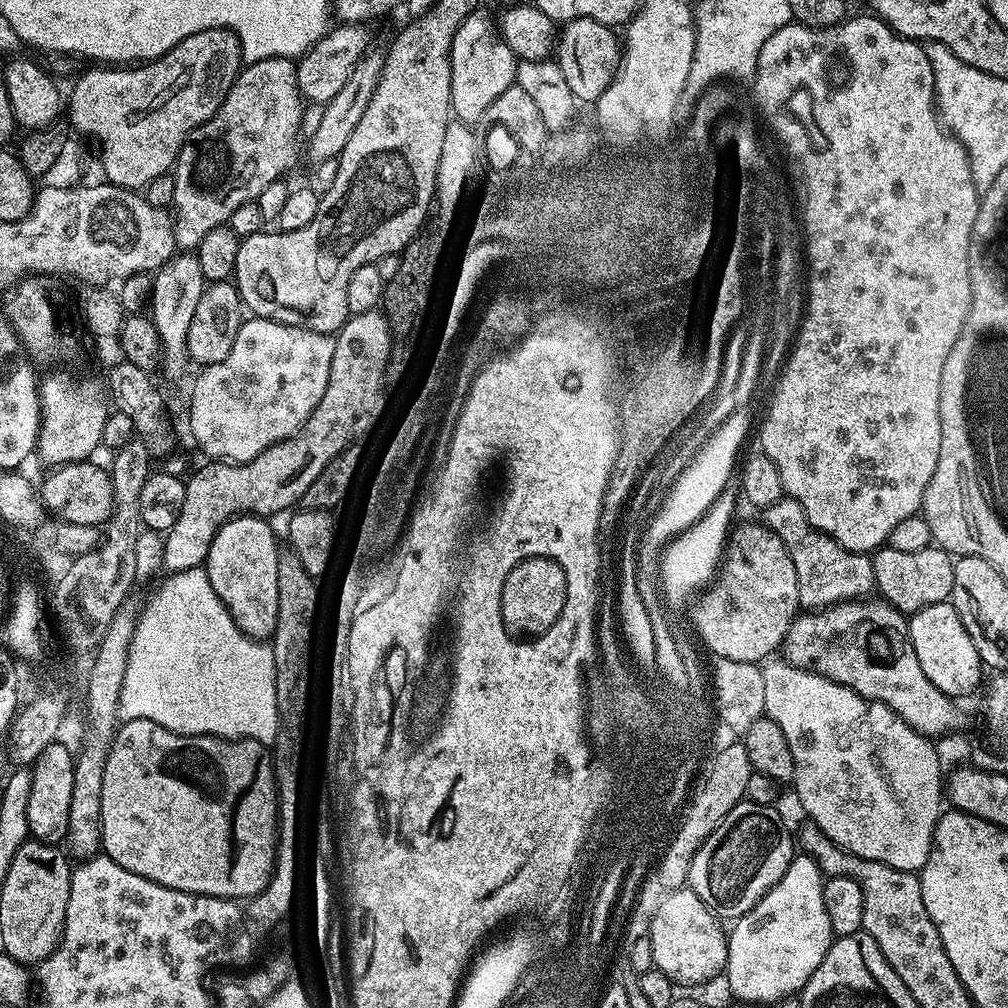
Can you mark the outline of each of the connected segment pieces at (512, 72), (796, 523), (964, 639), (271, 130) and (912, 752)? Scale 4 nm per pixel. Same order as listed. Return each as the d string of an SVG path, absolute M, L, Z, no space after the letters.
M483 11L470 13L458 26L450 46L450 98L452 116L461 125L472 126L482 118L492 102L516 83L517 59L500 36L497 25L483 16Z
M791 498L779 500L763 509L762 523L765 528L786 546L790 558L794 562L794 570L798 574L798 598L801 609L821 610L833 605L859 601L869 591L875 589L874 570L871 559L859 552L851 552L832 540L825 532L820 532L806 518L800 503Z
M950 602L926 606L922 610L911 613L908 620L908 637L914 646L914 654L918 654L918 662L926 673L926 678L938 686L947 696L959 698L972 692L980 684L982 665L980 655L966 634L966 626L962 626L962 618L954 610Z
M286 56L266 58L241 67L222 106L218 106L216 113L205 124L198 126L184 139L170 172L174 178L172 238L177 249L199 249L202 238L206 238L210 230L227 225L238 206L255 202L262 190L266 190L270 182L281 179L285 175L283 172L291 166L296 156L295 144L298 143L297 131L302 109L296 86L296 70L297 65Z
M783 658L769 659L762 669L764 671L762 674L763 685L766 686L764 716L773 720L782 730L782 734L786 734L786 742L790 742L790 754L794 754L794 774L796 775L794 787L796 787L796 796L800 799L805 814L808 815L807 819L824 831L824 834L829 836L839 848L845 848L846 851L853 852L855 856L882 862L886 866L897 868L903 872L919 873L928 861L934 830L940 821L942 811L942 805L940 805L940 800L942 804L942 772L940 776L942 761L941 754L937 751L937 745L929 737L910 727L893 708L887 708L885 704L877 700L868 700L854 690L850 690L830 678L819 676L818 673L812 672L810 669L800 668Z

